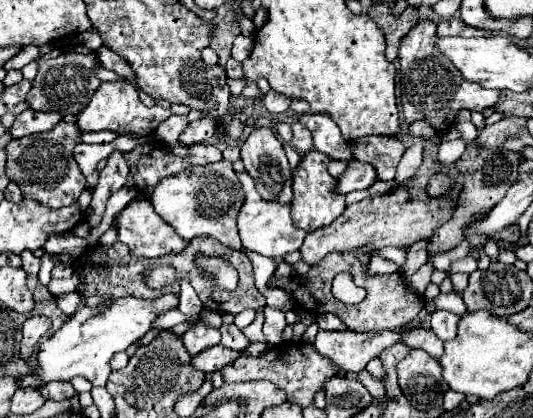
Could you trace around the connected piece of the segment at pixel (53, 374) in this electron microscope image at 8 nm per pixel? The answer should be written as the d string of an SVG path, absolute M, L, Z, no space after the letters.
M163 294L155 300L141 300L141 298L121 298L111 300L107 308L99 314L91 316L91 310L77 310L53 336L39 344L37 352L37 366L33 372L23 374L17 384L21 388L43 388L53 380L71 380L75 376L87 378L93 386L105 386L111 374L111 358L117 352L127 350L135 344L141 336L145 336L159 314L167 310L175 310L179 306L179 294Z

